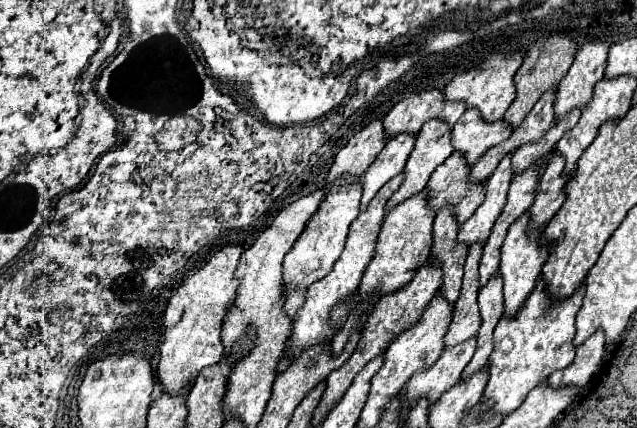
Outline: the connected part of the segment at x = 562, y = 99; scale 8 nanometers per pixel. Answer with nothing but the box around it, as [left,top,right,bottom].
[556,41,612,119]

